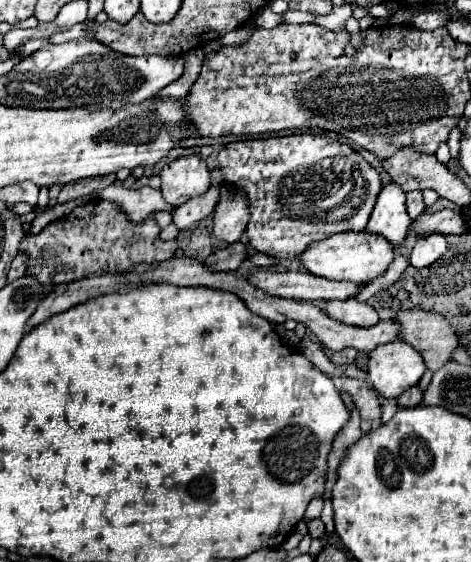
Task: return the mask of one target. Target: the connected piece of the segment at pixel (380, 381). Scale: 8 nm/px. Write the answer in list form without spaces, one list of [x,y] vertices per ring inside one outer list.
[[[403,340],[387,342],[369,354],[369,382],[383,398],[397,398],[407,388],[415,386],[425,372],[421,354]]]

